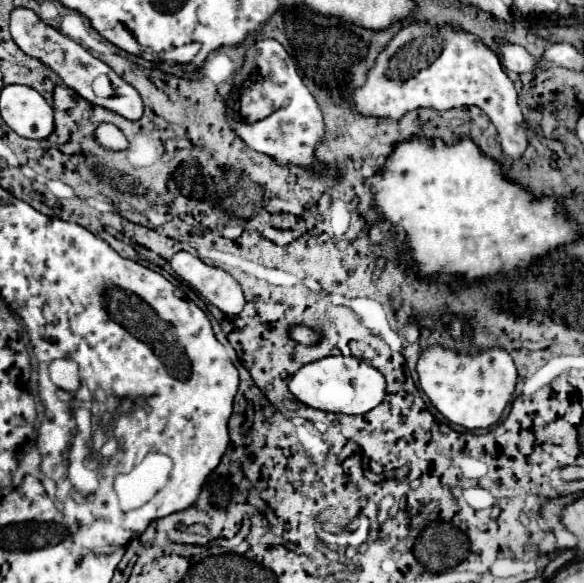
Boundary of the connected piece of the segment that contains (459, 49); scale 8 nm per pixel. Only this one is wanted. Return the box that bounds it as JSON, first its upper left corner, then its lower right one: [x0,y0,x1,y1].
[342,22,528,159]

